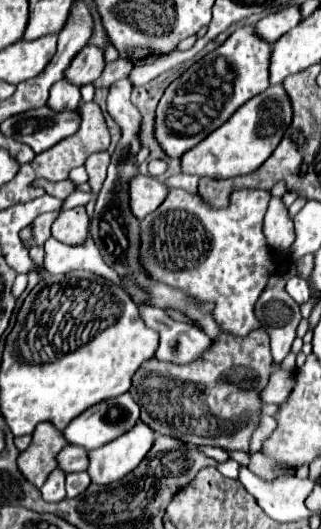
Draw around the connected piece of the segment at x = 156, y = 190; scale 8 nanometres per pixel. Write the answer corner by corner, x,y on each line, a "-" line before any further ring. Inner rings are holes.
135,175
129,183
129,203
131,203
131,213
141,221
145,215
155,211
159,203
167,197
169,189
165,183
159,183
155,177
147,175

